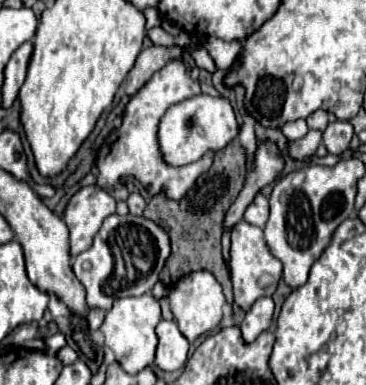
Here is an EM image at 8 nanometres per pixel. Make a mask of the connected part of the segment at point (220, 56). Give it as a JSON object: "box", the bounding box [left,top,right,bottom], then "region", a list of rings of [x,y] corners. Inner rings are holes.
{"box":[203,38,241,70],"region":[[[207,38],[203,46],[207,48],[215,66],[221,68],[221,70],[231,68],[233,60],[241,52],[241,42],[237,42],[237,40],[235,42],[225,42],[225,40],[217,40],[217,38]]]}

